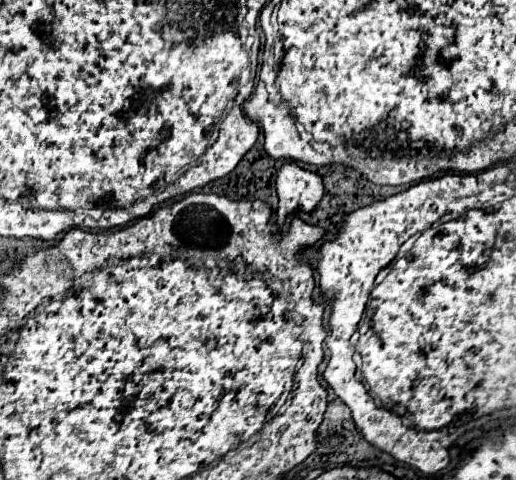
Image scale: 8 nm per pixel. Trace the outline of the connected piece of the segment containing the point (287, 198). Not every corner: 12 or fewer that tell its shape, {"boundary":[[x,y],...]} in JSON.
{"boundary":[[284,164],[276,178],[278,226],[312,212],[324,196],[318,174]]}

